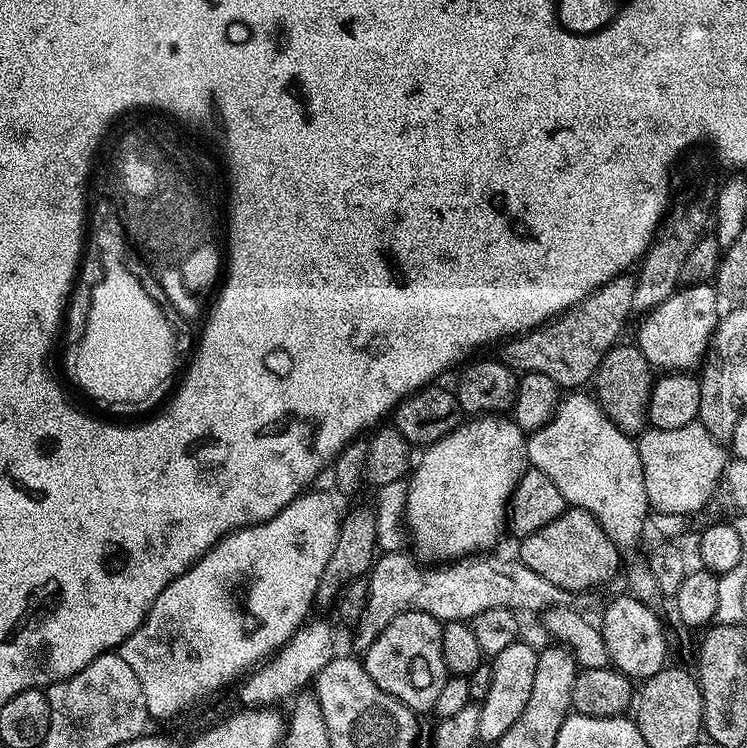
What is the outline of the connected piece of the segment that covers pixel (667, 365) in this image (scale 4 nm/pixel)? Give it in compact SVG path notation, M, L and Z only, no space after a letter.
M689 283L656 308L647 309L645 316L648 317L641 322L640 333L634 340L653 369L692 370L703 361L716 329L716 321L722 315L722 307L716 301L716 296L717 289L711 283Z

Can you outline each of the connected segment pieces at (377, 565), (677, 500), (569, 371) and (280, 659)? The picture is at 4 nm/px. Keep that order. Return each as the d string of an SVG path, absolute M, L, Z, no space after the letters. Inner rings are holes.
M408 550L399 552L385 552L377 555L366 579L368 581L368 597L366 598L366 606L362 610L362 614L356 620L354 631L356 633L352 636L353 653L363 654L368 651L370 646L374 646L374 638L378 638L378 634L382 634L382 630L386 630L386 626L390 626L390 622L394 622L394 618L398 618L398 614L403 612L425 612L430 614L436 620L447 622L449 620L462 620L465 622L471 621L472 617L482 614L482 610L494 610L495 608L511 608L517 614L525 614L524 612L540 612L540 614L547 613L553 606L568 606L573 603L574 596L571 592L563 592L558 586L554 586L554 582L546 582L546 578L542 578L539 574L534 574L534 570L530 570L530 566L521 564L519 559L512 558L512 560L499 560L496 556L488 556L492 554L473 554L463 558L452 558L447 562L436 562L440 564L419 564L414 557L411 556Z
M698 420L677 430L649 427L639 433L636 441L643 464L643 481L646 482L649 507L657 512L690 516L709 502L725 475L727 449Z
M635 275L616 276L574 306L553 316L545 324L499 341L497 348L500 349L494 352L495 359L520 374L546 374L546 378L554 378L561 390L583 389L584 383L587 380L589 383L600 369L602 358L606 358L609 350L616 347L621 339L620 331L623 330L628 315L633 315L635 284ZM620 288L624 288L624 293L616 297Z
M309 619L301 624L299 630L286 643L277 648L255 670L243 677L240 692L249 709L257 710L276 706L279 700L295 697L297 693L315 681L316 676L334 657L332 647L336 640L332 637L332 628L324 620Z

